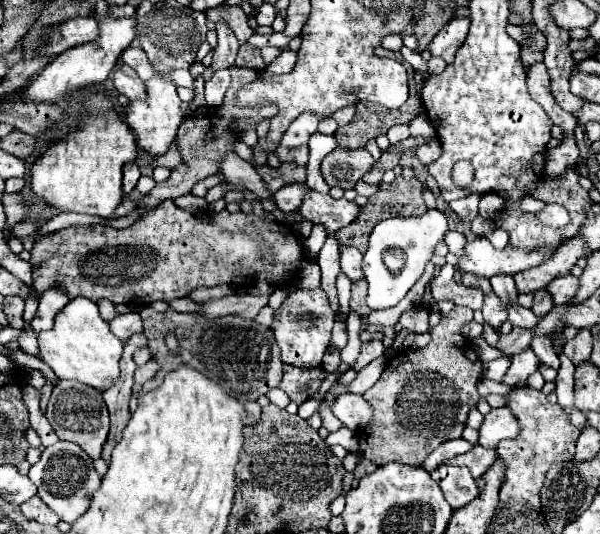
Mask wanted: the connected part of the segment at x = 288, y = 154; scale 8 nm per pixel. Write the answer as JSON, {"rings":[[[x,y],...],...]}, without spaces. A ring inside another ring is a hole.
{"rings":[[[306,145],[298,147],[298,149],[282,149],[282,147],[278,147],[276,153],[278,153],[278,157],[282,153],[280,163],[288,163],[288,161],[294,161],[296,165],[306,165],[308,163],[308,147]]]}

